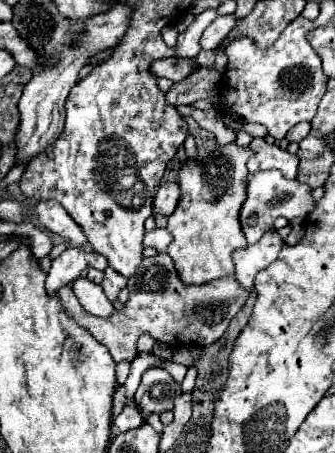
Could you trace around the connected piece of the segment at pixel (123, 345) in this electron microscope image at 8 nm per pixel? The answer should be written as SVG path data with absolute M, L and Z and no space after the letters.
M167 253L145 257L137 273L129 277L127 289L129 289L129 299L123 303L123 309L113 311L111 317L95 317L87 313L79 305L69 285L65 285L59 291L61 303L67 309L67 313L79 325L89 329L91 335L109 349L115 363L133 361L137 357L137 339L143 333L149 333L155 341L167 345L185 345L185 347L211 345L213 341L219 341L223 337L225 329L229 327L229 321L241 311L241 307L251 295L251 289L237 285L235 275L209 281L209 285L181 285L173 259Z

